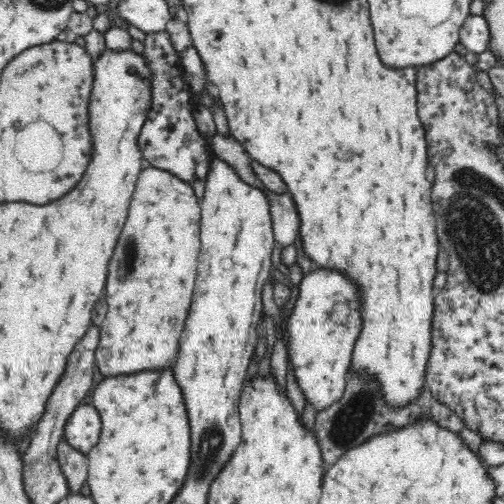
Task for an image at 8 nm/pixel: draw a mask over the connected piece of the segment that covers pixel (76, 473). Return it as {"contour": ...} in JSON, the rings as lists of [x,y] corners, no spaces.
{"contour":[[[62,436],[61,442],[57,448],[57,459],[61,466],[62,472],[68,481],[68,488],[71,494],[80,494],[80,489],[84,486],[88,477],[88,464],[86,456],[74,450]]]}

